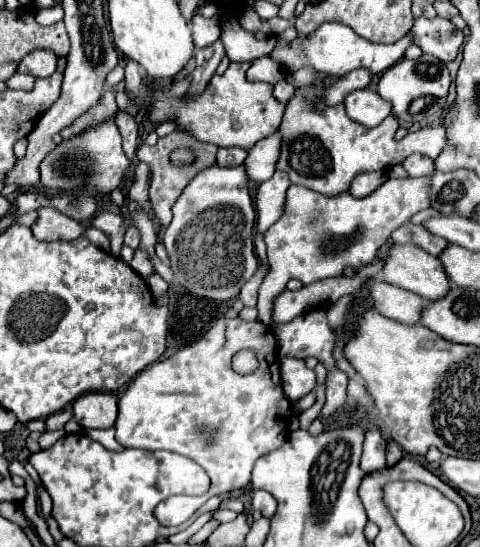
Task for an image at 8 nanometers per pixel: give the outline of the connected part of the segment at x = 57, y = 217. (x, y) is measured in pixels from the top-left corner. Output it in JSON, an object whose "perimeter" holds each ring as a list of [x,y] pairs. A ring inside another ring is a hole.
{"perimeter":[[[42,207],[38,209],[38,219],[30,225],[32,233],[36,239],[44,241],[72,241],[82,235],[84,227],[76,223],[74,219],[68,219],[68,215],[52,209],[52,207]]]}

